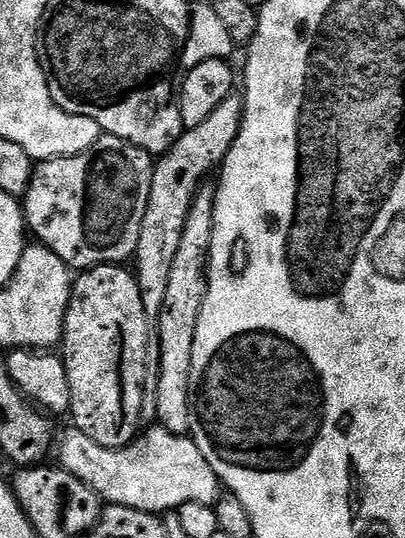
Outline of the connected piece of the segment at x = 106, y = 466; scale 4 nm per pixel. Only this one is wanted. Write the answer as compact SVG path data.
M159 423L145 428L142 436L126 449L102 447L82 430L68 427L61 437L59 434L58 453L59 449L62 468L74 475L74 479L82 479L108 505L164 515L186 503L215 506L222 496L220 478L214 467L206 463L206 455L198 451L191 436L166 431Z

